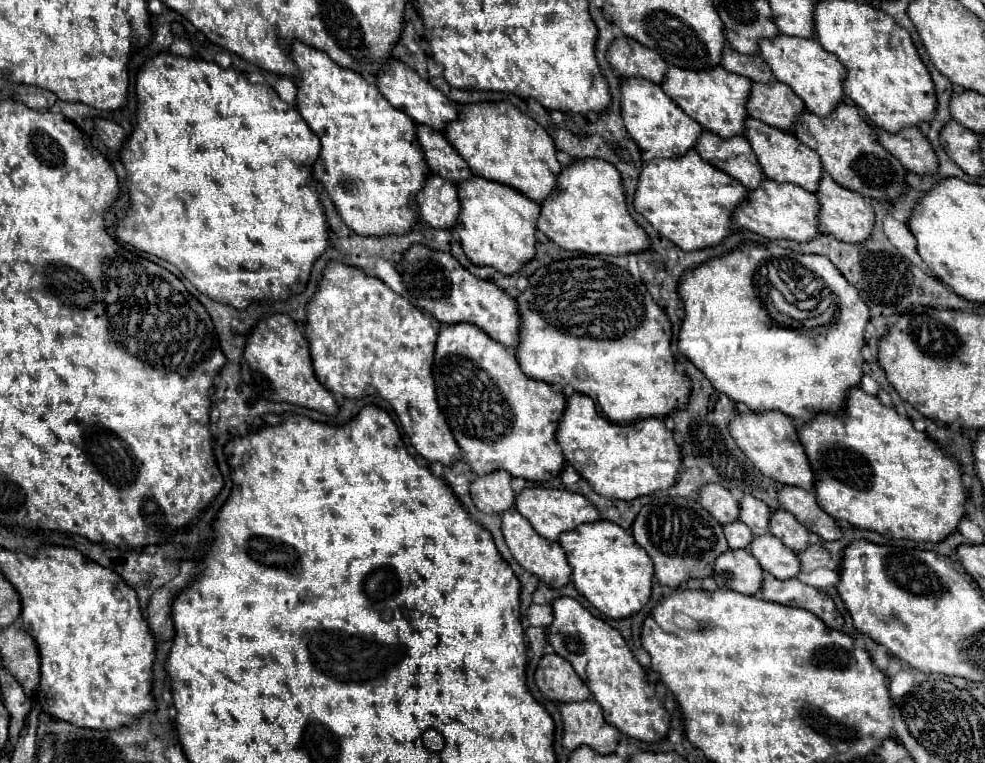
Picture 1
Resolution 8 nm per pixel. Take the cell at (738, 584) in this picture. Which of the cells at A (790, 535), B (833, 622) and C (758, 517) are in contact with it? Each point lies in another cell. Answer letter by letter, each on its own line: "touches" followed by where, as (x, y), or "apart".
A: apart
B: touches (762, 584)
C: apart

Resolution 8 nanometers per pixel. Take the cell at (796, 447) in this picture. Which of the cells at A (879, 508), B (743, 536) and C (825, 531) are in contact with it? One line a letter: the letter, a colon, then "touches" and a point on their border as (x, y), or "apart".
A: touches (807, 458)
B: apart
C: touches (798, 487)

